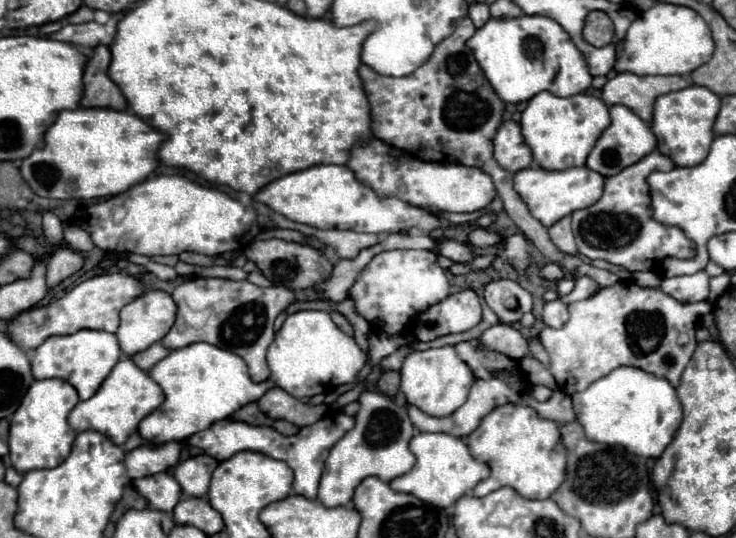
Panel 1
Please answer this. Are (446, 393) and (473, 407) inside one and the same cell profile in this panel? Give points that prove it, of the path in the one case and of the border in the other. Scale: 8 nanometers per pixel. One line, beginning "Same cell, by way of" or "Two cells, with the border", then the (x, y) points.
Two cells, with the border (406, 403), (415, 405), (415, 407), (421, 409), (423, 413), (427, 413), (427, 415), (440, 418), (448, 417), (465, 403), (476, 379)

